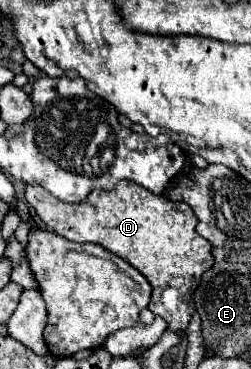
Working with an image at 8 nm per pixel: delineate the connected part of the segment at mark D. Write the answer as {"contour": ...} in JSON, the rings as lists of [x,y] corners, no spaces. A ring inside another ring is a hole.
{"contour":[[[119,181],[115,189],[93,189],[87,201],[65,203],[39,185],[25,185],[25,199],[35,215],[57,235],[83,243],[97,243],[131,263],[153,287],[149,309],[161,315],[171,331],[185,331],[191,319],[193,291],[205,269],[213,265],[211,243],[195,233],[195,213],[183,203],[155,195],[133,181]]]}

